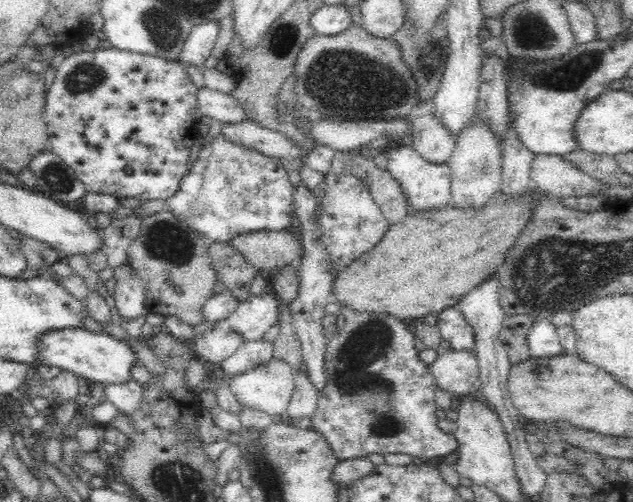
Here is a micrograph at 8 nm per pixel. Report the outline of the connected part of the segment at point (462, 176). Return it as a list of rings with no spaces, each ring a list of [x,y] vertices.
[[[477,119],[457,137],[451,157],[446,163],[452,173],[450,205],[463,210],[481,209],[499,191],[502,181],[502,148],[497,136]]]

